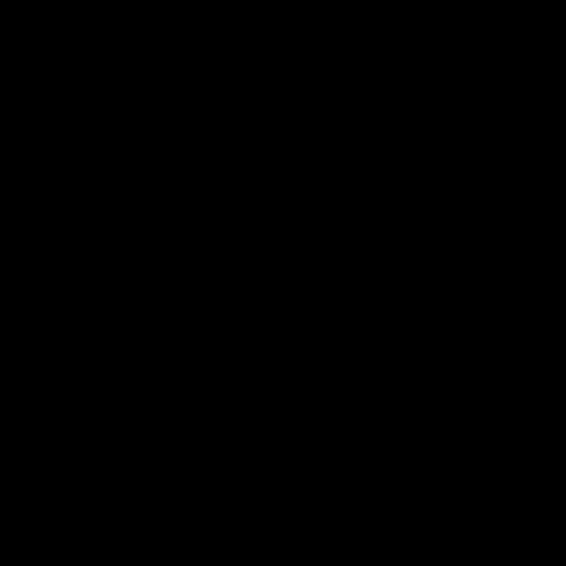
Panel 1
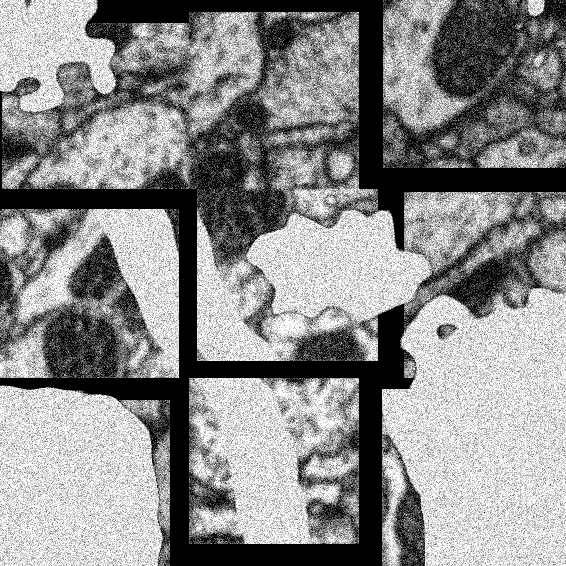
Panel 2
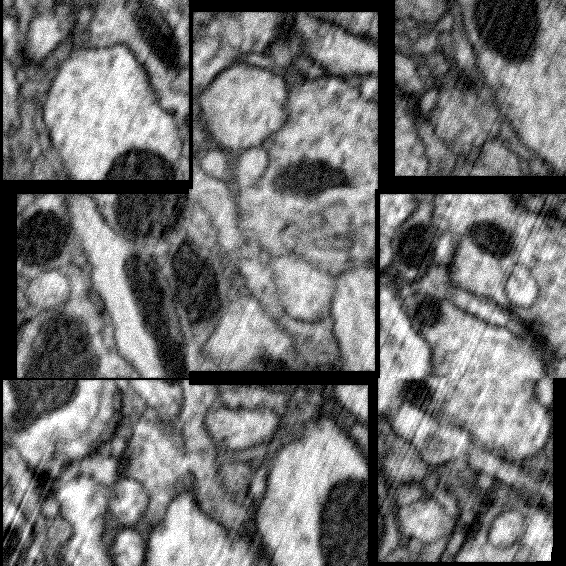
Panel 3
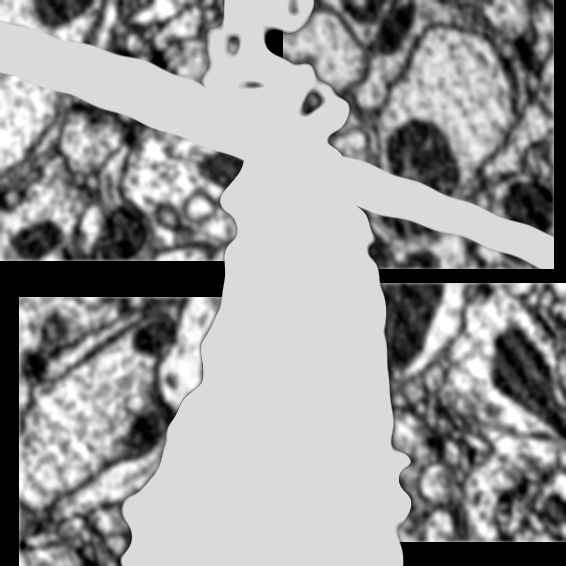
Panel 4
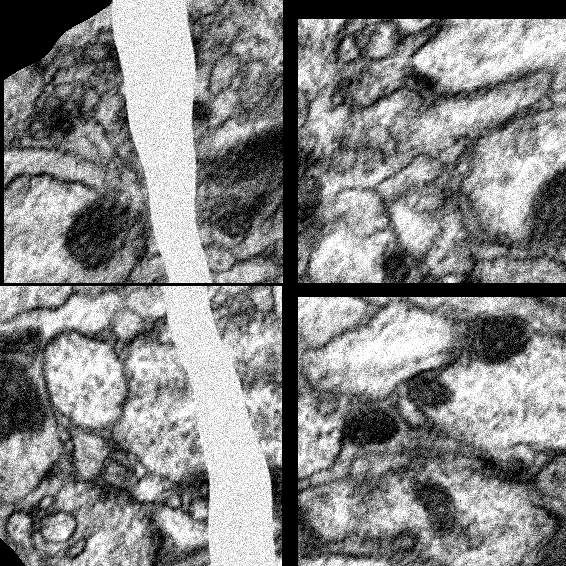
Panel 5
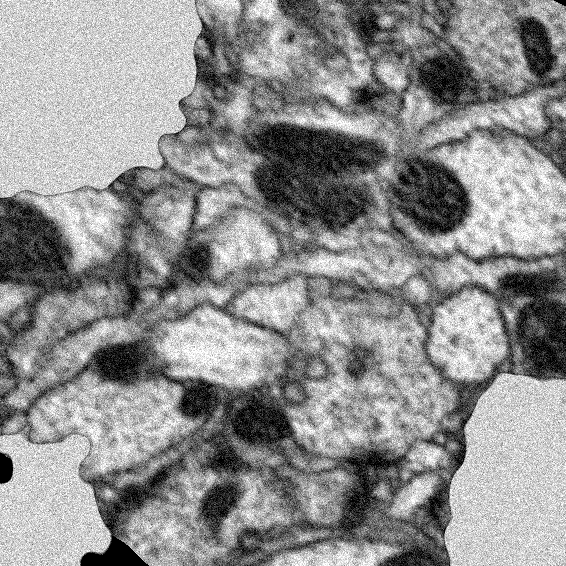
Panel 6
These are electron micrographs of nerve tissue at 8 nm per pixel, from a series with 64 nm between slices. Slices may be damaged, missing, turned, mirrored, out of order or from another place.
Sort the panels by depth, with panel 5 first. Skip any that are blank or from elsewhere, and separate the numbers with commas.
5, 6, 4, 2, 3

